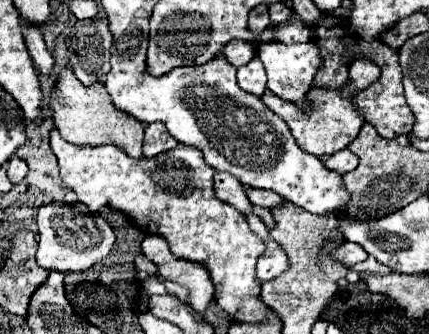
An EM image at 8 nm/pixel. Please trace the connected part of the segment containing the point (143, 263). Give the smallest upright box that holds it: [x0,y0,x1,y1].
[135,254,157,274]

